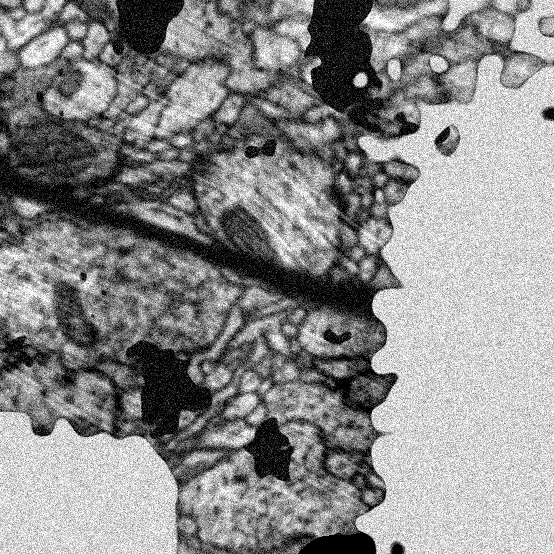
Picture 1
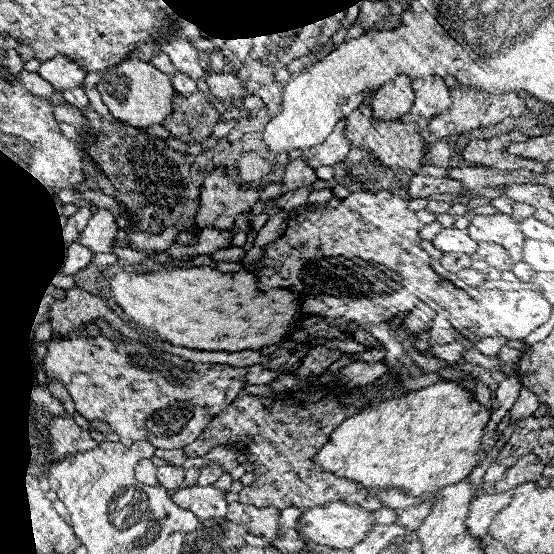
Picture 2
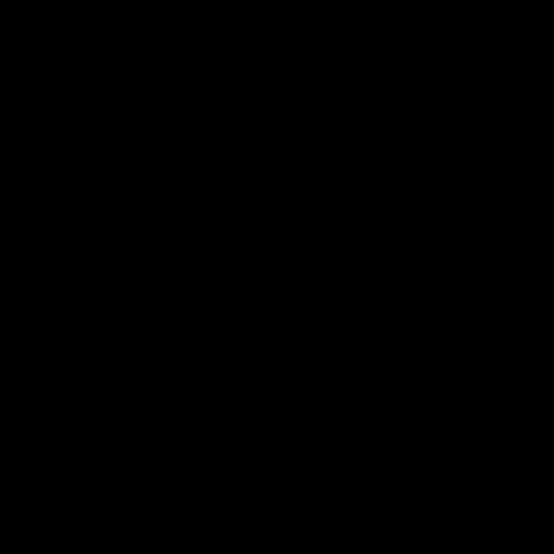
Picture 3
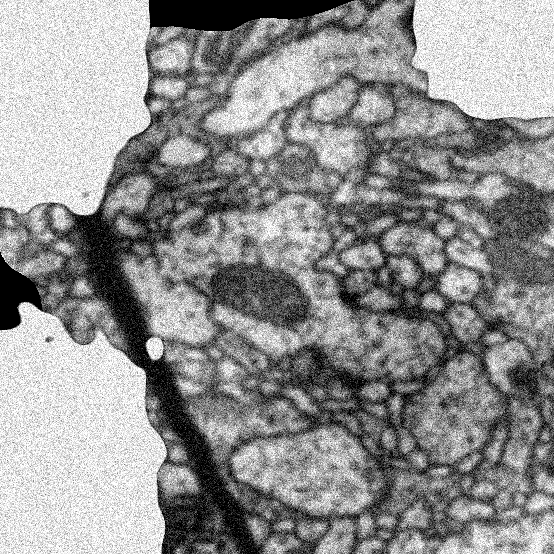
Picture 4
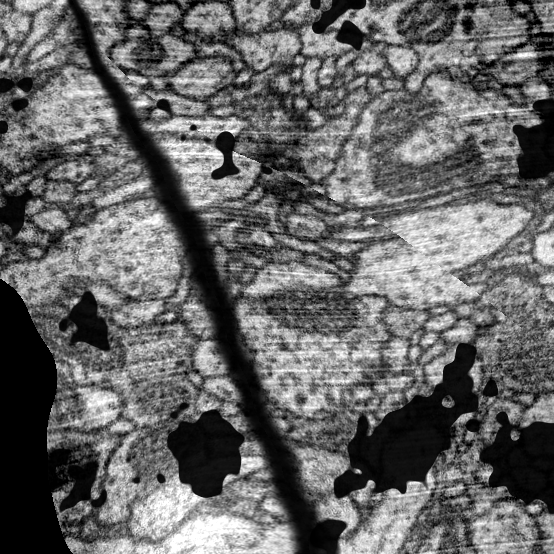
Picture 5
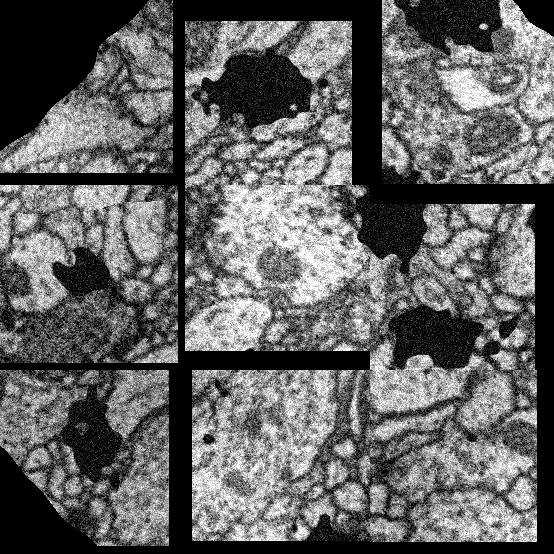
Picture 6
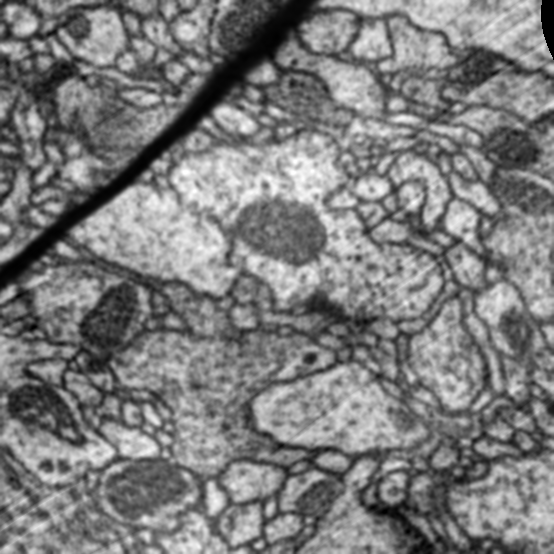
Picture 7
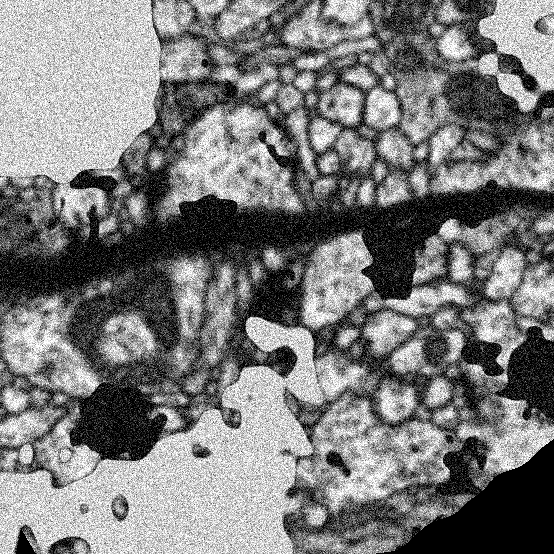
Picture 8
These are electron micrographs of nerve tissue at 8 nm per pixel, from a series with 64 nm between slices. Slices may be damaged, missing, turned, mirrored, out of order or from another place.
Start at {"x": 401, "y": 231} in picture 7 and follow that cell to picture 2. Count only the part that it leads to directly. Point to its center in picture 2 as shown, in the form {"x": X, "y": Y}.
{"x": 473, "y": 277}

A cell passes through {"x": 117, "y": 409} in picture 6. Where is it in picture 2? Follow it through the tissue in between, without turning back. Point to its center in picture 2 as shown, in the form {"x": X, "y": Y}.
{"x": 196, "y": 309}

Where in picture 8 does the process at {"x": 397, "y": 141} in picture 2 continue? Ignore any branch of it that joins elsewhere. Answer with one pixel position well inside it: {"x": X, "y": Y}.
{"x": 187, "y": 59}

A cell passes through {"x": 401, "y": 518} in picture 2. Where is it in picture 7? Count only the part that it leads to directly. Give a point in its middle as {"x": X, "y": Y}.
{"x": 331, "y": 460}

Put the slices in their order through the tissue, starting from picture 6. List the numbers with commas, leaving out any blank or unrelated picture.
6, 1, 8, 5, 2, 4, 7

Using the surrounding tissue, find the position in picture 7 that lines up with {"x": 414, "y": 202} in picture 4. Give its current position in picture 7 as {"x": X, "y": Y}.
{"x": 416, "y": 134}

